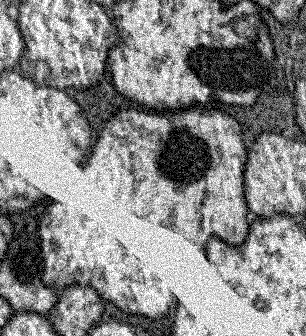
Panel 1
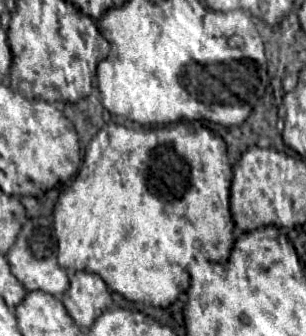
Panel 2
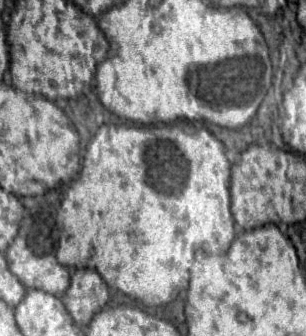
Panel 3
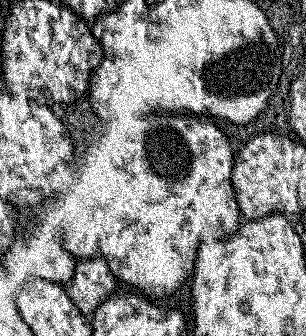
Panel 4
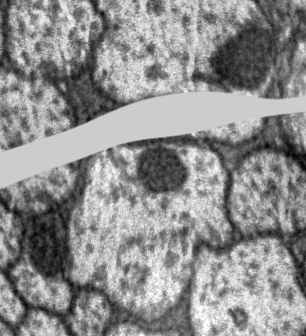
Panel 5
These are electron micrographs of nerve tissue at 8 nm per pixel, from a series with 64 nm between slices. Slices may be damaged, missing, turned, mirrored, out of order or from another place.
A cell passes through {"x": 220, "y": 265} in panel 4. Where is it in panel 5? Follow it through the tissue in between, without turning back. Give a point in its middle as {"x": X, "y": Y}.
{"x": 256, "y": 277}

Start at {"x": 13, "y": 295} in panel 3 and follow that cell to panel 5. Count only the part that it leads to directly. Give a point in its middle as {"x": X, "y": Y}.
{"x": 2, "y": 298}

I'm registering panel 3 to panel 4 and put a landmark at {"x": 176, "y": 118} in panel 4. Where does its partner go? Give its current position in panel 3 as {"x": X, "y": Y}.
{"x": 171, "y": 127}

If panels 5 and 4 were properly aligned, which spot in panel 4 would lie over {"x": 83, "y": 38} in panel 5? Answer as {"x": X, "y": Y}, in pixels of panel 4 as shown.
{"x": 80, "y": 64}

